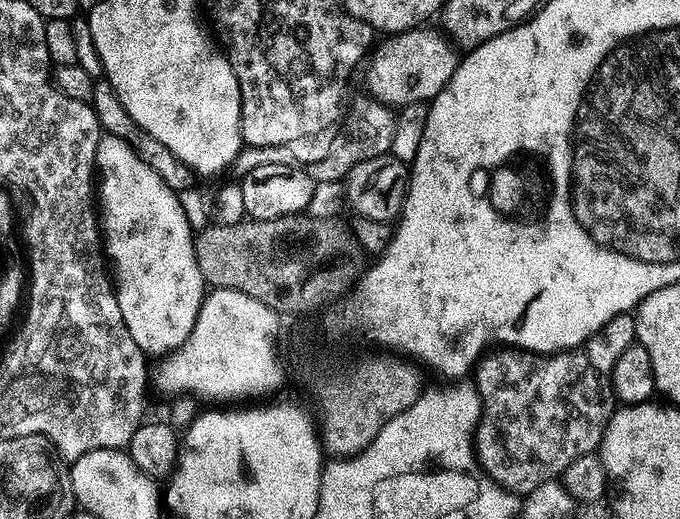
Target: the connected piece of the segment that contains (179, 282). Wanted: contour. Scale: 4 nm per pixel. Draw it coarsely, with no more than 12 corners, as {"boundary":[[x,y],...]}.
{"boundary":[[122,138],[96,151],[122,322],[149,357],[206,295],[194,228]]}

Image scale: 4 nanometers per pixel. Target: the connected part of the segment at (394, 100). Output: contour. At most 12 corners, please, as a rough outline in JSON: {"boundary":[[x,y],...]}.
{"boundary":[[428,27],[371,53],[367,91],[392,106],[433,100],[457,45]]}

